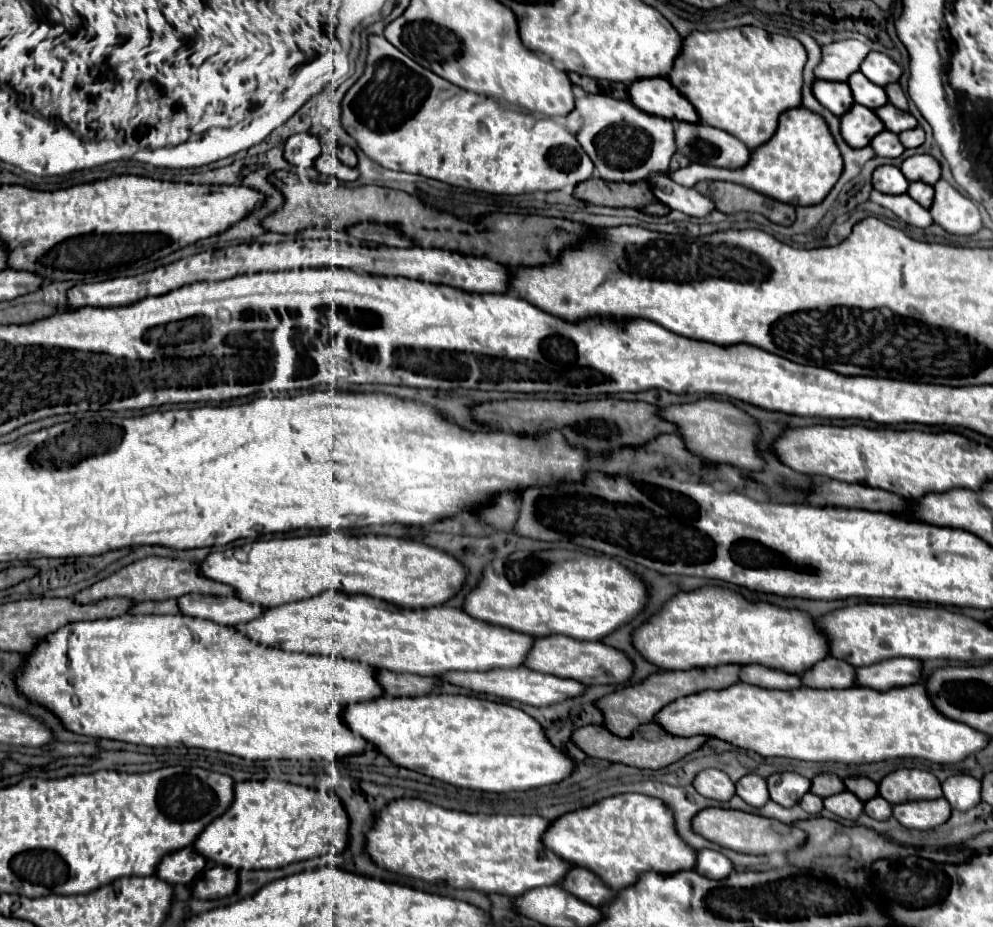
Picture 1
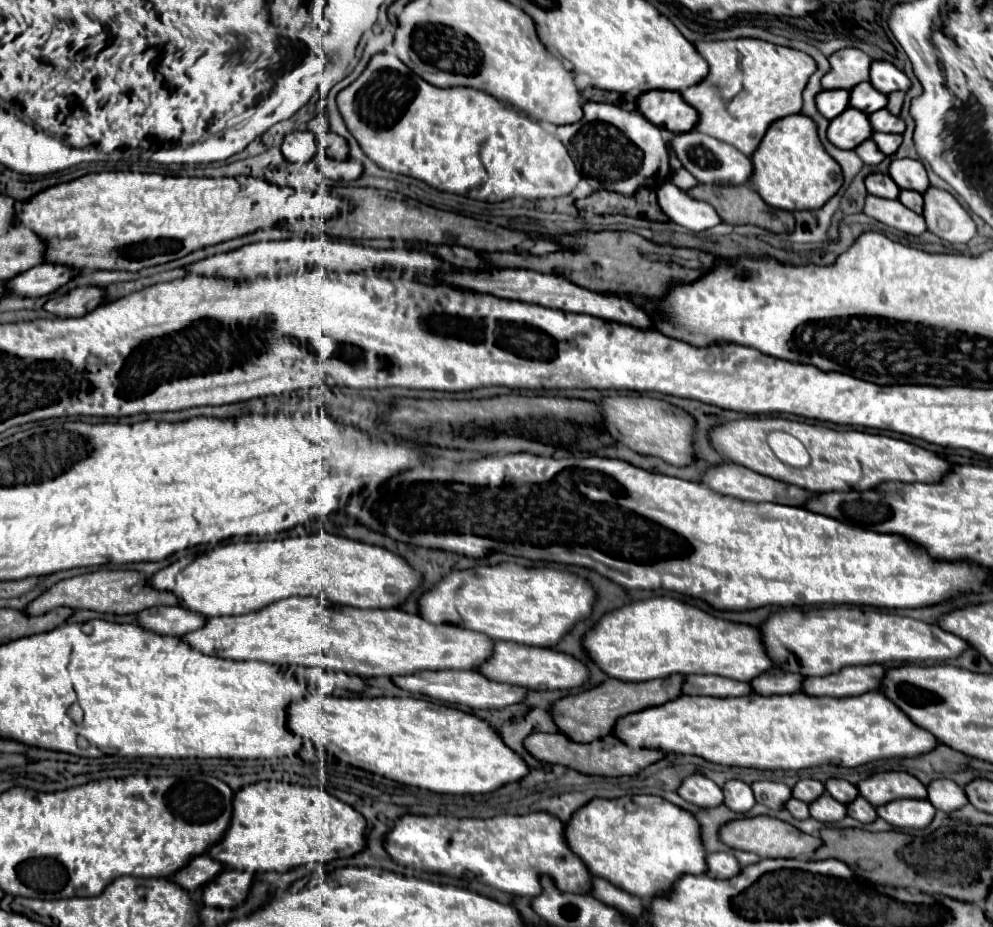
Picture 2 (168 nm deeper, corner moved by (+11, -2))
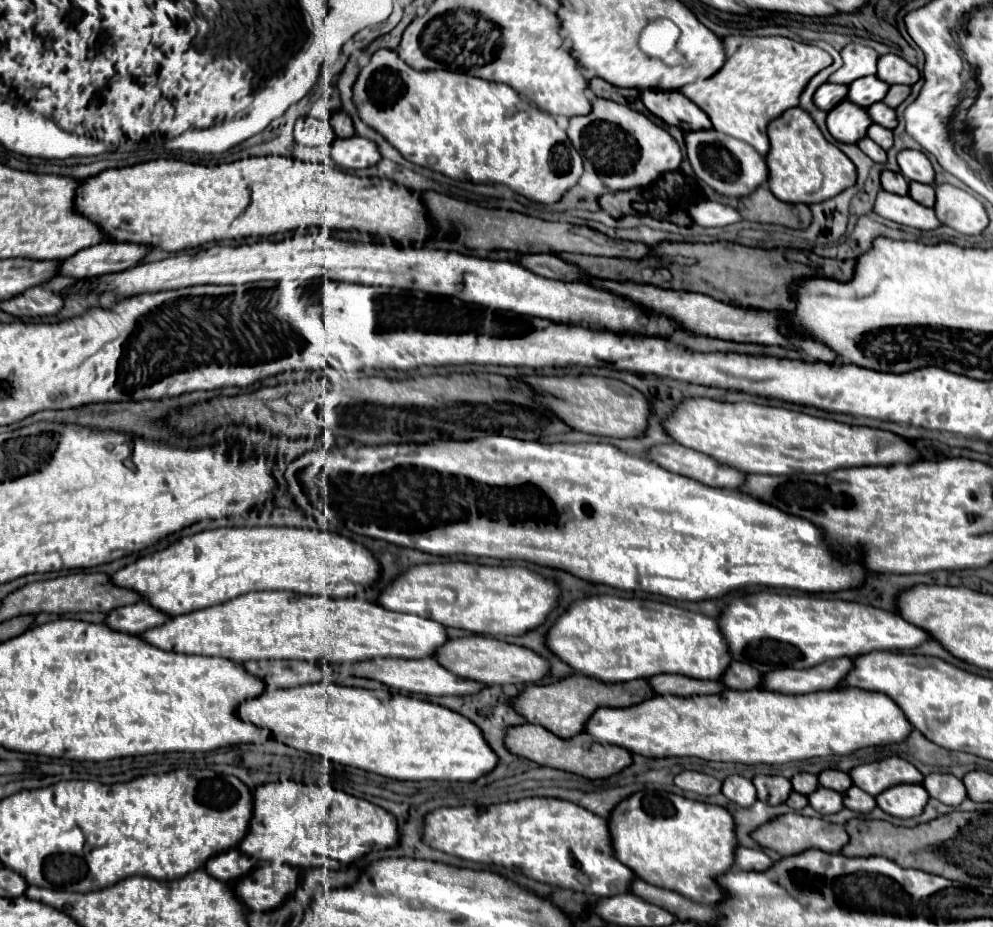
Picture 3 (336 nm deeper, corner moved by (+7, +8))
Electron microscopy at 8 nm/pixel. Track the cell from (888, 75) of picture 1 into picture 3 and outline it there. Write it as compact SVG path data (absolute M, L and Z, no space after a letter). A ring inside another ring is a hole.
M884 54L878 60L878 74L876 74L882 82L886 84L916 84L920 78L920 72L916 70L916 66L908 64L904 58L896 56L896 54Z

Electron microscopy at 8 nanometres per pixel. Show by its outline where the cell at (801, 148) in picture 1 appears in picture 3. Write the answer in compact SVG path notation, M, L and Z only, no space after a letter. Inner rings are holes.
M786 112L774 118L768 124L768 138L770 138L770 152L768 152L768 170L772 170L772 178L768 186L776 198L788 204L816 204L836 194L844 192L846 188L856 184L856 166L848 162L848 156L838 150L834 144L824 140L818 126L806 114L792 114ZM804 130L814 130L816 138L806 138Z

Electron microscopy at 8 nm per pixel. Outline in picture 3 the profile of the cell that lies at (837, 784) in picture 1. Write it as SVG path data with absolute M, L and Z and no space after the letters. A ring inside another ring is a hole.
M794 774L790 782L792 782L792 790L804 796L812 794L818 788L818 778L814 774Z

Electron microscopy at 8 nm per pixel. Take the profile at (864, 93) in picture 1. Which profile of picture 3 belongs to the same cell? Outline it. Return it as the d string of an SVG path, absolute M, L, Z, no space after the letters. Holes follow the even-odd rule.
M868 76L868 78L858 78L856 82L852 82L848 86L848 100L854 102L860 108L868 108L874 102L880 102L886 92L888 92L888 84L884 84L882 80L878 80L876 76Z

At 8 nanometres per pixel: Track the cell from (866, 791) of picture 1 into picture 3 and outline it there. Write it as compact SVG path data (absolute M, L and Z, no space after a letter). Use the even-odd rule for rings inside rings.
M822 770L818 774L818 782L820 782L820 786L836 790L840 794L844 794L852 786L850 776L846 772L840 772L840 770Z

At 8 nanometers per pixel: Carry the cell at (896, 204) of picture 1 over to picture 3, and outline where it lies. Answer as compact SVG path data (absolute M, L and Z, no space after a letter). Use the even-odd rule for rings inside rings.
M884 190L878 192L874 212L880 214L882 218L918 230L934 230L940 226L940 220L936 218L932 208L914 202L910 196L898 196Z

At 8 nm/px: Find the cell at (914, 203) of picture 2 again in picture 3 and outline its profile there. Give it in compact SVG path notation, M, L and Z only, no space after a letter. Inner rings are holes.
M910 182L910 198L920 202L922 206L932 208L936 198L934 198L934 186L930 184L920 184L920 182Z

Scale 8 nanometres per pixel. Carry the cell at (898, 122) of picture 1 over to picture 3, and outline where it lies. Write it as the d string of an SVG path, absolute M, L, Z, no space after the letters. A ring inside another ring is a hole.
M876 102L876 104L872 104L870 108L868 108L868 114L870 114L870 118L872 118L872 122L876 122L876 124L880 124L880 126L884 126L884 128L896 128L896 114L894 114L894 110L890 108L890 106L886 106L884 102Z

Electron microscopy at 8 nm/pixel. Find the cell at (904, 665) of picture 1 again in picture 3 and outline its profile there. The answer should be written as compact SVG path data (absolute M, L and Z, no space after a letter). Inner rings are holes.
M836 658L832 662L822 662L808 670L776 670L762 678L760 690L764 688L782 694L808 694L818 690L832 690L842 682L850 668L850 658Z

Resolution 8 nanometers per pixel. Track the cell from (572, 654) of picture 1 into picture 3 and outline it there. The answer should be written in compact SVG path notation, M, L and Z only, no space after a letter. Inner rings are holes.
M466 636L448 640L440 646L434 654L434 660L440 662L452 674L458 674L464 680L474 680L480 684L524 684L524 682L538 682L548 674L548 664L544 658L536 656L532 650L506 644L490 636Z

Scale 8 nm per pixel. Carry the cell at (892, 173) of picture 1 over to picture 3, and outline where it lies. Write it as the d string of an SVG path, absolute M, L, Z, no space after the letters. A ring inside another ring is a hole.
M884 170L884 172L882 172L882 188L884 188L886 192L906 196L906 194L908 194L908 180L906 180L902 174Z

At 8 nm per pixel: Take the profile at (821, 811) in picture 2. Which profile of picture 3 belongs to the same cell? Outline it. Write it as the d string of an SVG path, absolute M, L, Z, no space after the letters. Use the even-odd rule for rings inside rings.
M818 786L812 794L808 794L808 802L820 814L836 814L844 808L842 796L834 790L828 790L828 788L822 788L822 786Z

